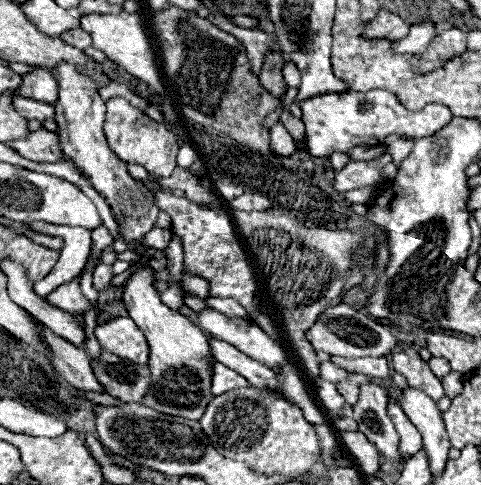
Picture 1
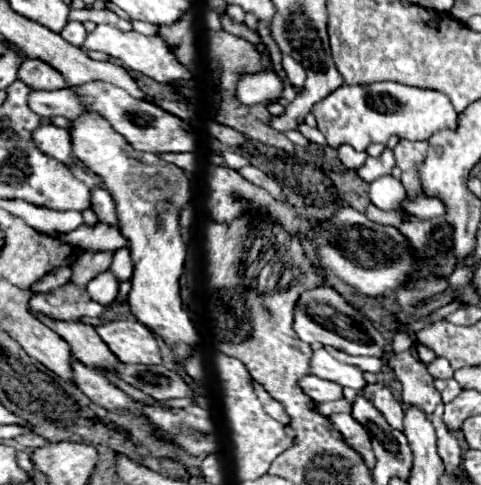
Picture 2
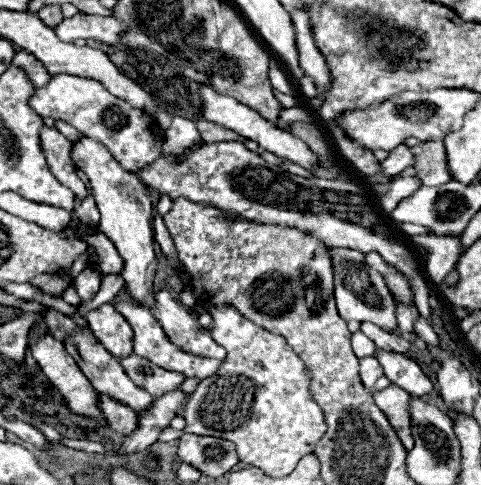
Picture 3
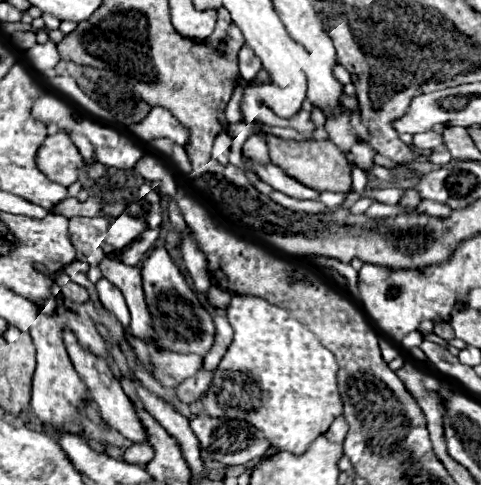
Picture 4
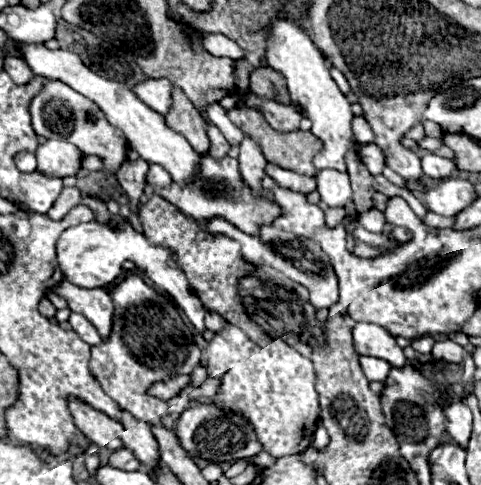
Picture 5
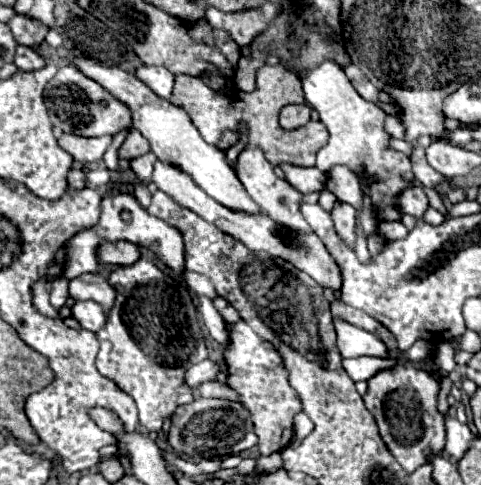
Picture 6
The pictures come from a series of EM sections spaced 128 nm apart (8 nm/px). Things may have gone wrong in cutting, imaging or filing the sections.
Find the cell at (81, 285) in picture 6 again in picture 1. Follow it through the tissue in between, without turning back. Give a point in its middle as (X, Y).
(223, 380)

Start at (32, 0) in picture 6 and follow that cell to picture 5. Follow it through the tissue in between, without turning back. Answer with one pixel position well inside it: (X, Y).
(37, 25)

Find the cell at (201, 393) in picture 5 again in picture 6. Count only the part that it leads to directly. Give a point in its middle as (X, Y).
(210, 389)

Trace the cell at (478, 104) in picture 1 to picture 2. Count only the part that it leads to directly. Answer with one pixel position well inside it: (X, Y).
(375, 36)

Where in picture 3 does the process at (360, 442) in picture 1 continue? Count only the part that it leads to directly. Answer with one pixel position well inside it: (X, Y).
(396, 401)

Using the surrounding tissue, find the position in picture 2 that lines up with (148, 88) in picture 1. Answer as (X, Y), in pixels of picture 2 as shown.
(152, 90)

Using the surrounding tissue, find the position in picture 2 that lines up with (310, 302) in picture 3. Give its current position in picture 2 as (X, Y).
(267, 322)

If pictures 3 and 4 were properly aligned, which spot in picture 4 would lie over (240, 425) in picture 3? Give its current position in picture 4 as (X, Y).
(253, 418)

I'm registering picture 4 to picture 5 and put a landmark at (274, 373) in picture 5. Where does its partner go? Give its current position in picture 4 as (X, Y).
(287, 356)

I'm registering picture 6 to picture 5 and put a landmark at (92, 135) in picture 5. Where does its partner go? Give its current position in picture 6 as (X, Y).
(102, 131)

